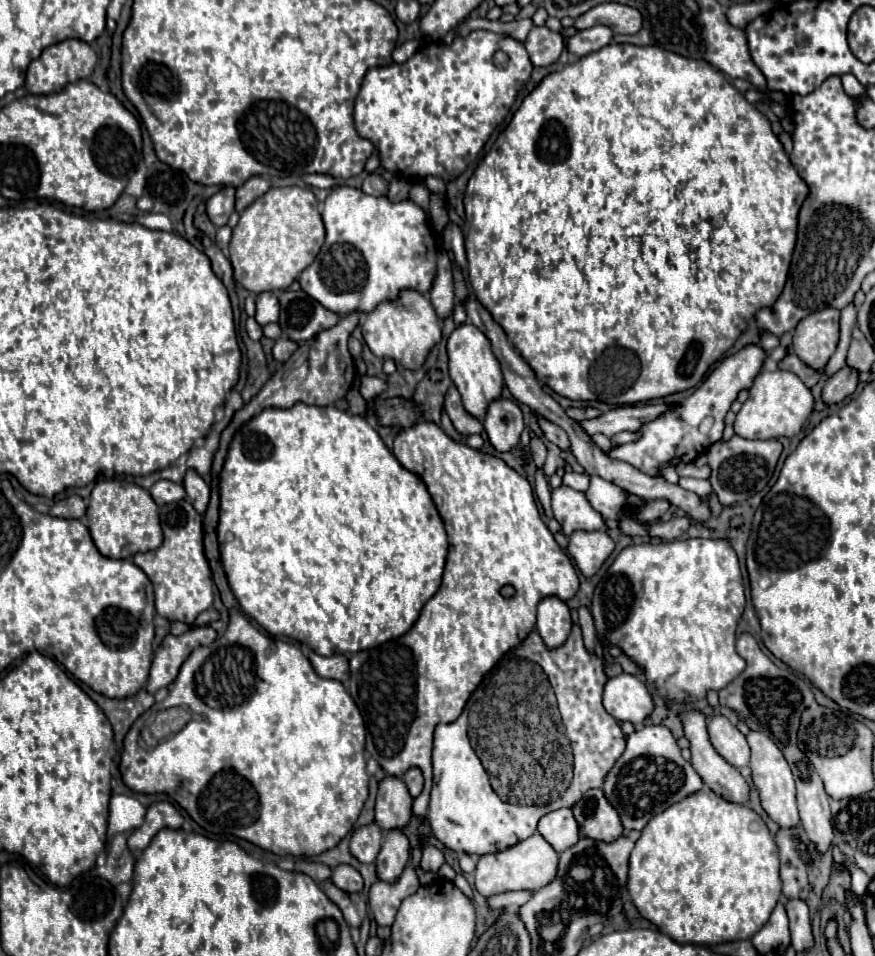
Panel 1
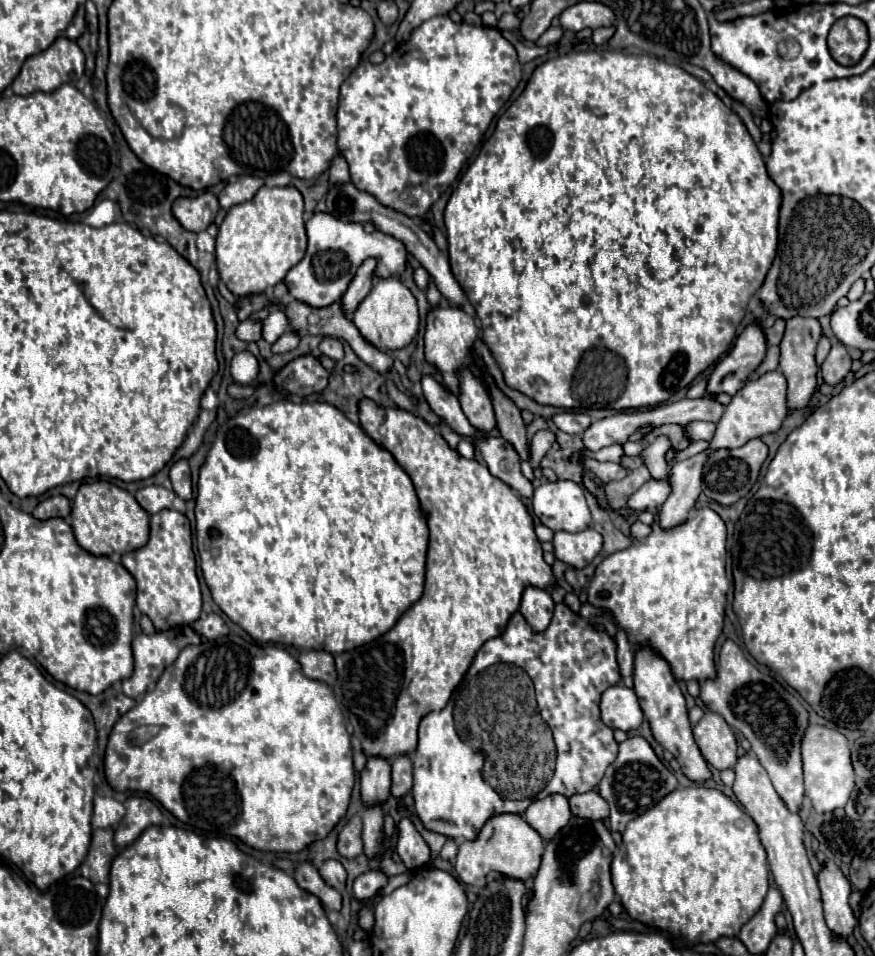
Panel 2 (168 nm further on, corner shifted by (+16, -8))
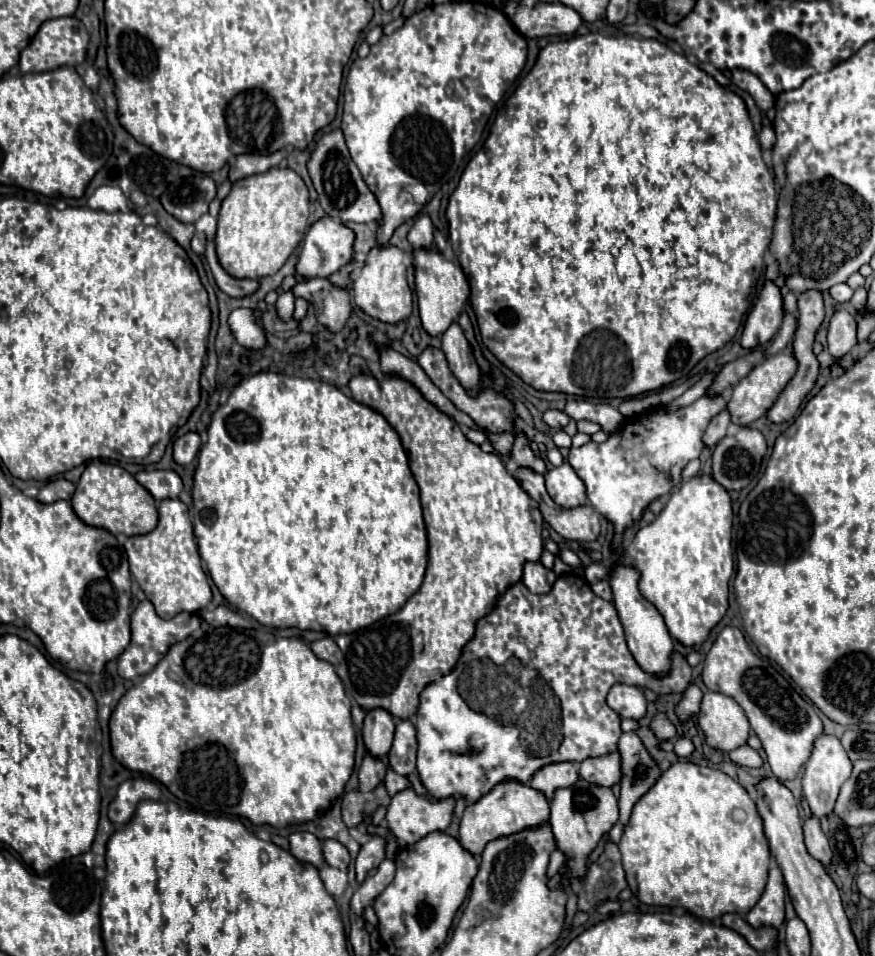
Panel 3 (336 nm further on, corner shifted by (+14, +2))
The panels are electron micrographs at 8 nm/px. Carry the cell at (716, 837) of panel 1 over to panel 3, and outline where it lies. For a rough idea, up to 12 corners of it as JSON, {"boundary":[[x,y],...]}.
{"boundary":[[670,766],[618,848],[648,906],[746,914],[768,880],[754,800]]}

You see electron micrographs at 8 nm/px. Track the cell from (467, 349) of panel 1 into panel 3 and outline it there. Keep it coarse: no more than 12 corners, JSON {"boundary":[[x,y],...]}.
{"boundary":[[414,250],[422,328],[442,336],[470,286],[438,250]]}

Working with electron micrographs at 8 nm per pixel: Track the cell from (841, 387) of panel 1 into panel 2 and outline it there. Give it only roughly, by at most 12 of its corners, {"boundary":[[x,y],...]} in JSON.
{"boundary":[[834,342],[822,364],[826,384],[838,384],[850,372],[850,354]]}

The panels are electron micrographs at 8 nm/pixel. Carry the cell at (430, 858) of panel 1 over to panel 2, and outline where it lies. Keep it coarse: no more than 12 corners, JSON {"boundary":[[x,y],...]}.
{"boundary":[[408,818],[396,824],[396,854],[414,870],[430,848]]}

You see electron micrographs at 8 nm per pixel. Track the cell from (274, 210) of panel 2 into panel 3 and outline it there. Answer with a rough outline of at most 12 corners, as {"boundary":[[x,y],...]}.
{"boundary":[[290,168],[232,184],[216,252],[234,278],[276,274],[308,228]]}

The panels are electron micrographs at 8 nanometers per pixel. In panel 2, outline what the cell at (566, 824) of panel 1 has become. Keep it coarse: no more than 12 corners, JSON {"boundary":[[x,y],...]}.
{"boundary":[[550,794],[524,812],[546,840],[568,824],[568,798]]}

